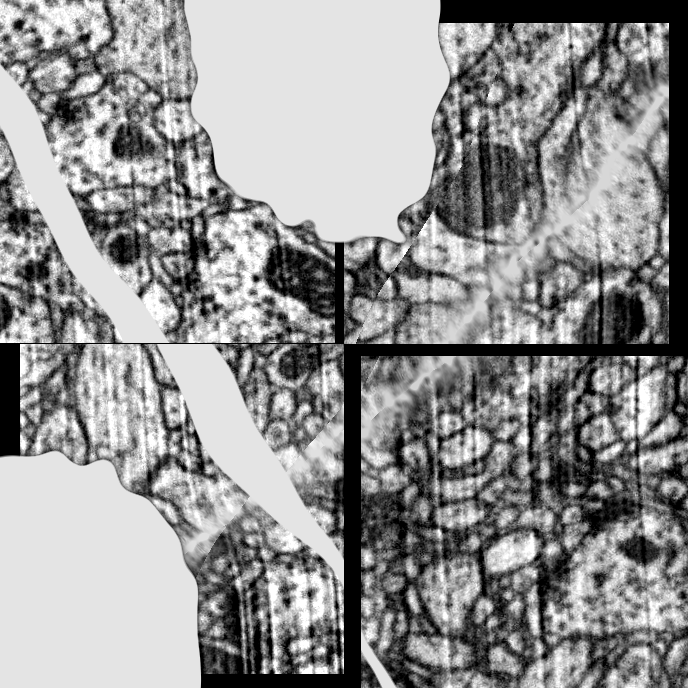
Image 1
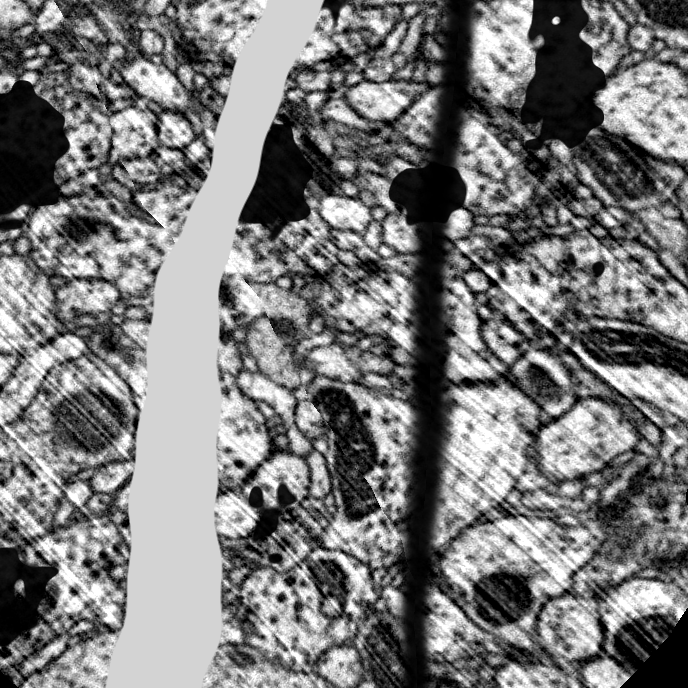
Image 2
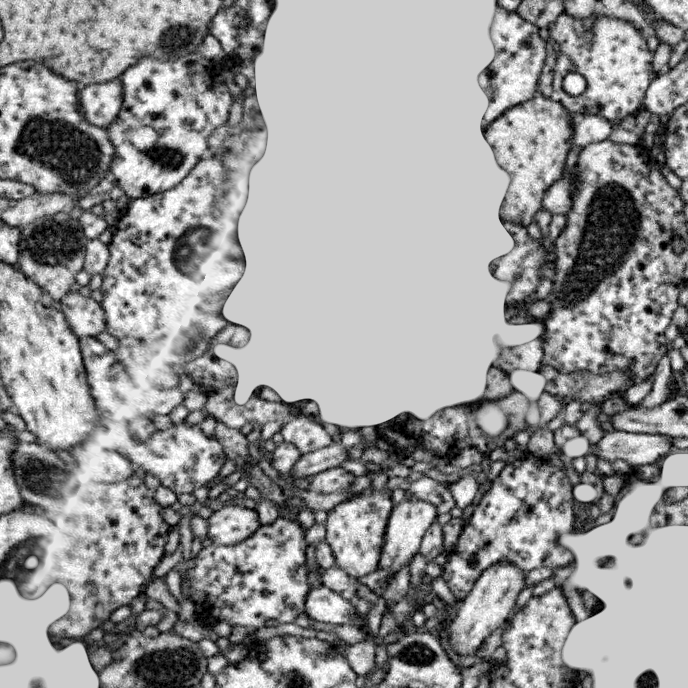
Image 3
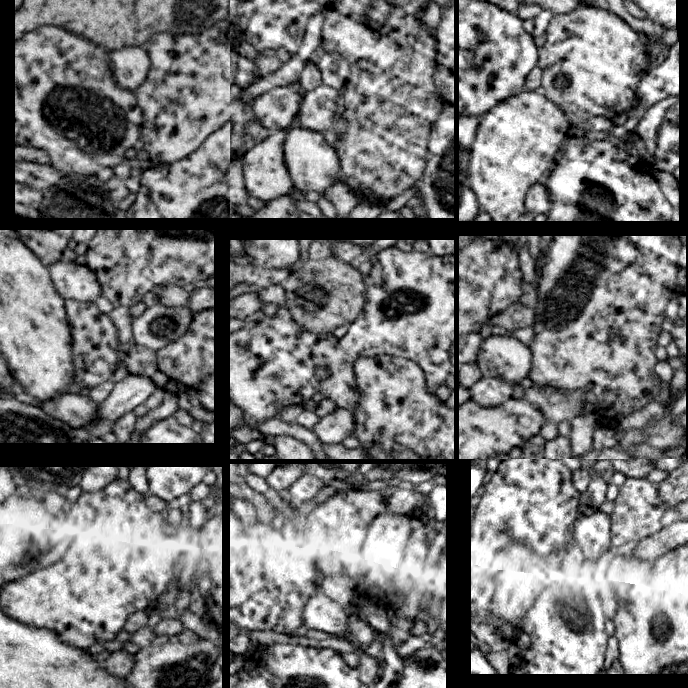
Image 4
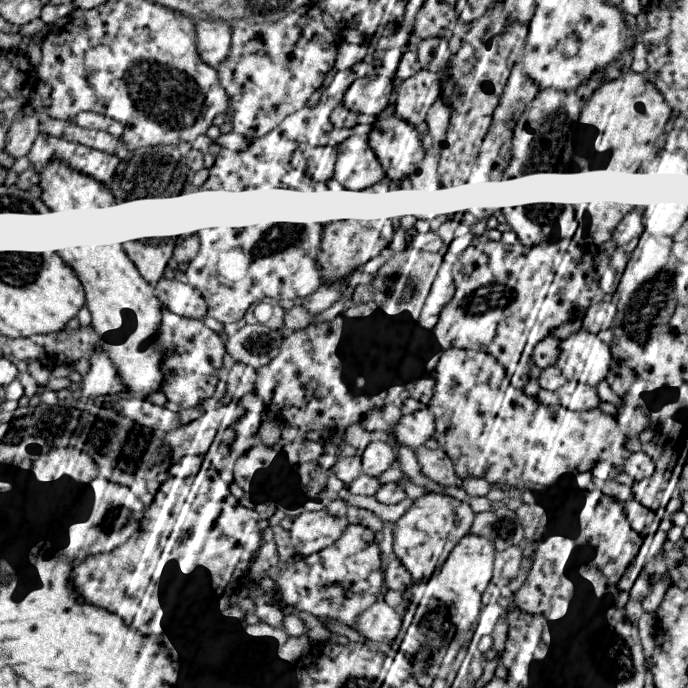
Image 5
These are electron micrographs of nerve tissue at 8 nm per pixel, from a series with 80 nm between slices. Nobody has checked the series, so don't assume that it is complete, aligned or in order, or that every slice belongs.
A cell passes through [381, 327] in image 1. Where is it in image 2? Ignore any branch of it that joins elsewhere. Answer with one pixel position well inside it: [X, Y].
[329, 361]

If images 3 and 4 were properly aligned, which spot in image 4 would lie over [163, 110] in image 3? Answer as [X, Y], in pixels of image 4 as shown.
[185, 76]

